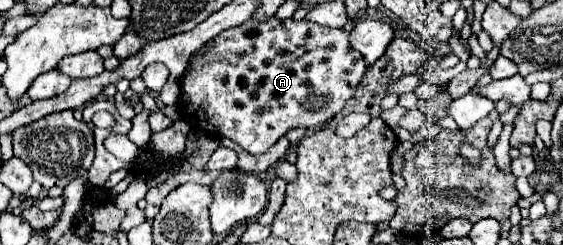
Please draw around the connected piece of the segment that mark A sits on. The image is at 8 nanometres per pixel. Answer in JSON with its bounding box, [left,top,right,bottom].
[179,16,367,156]

